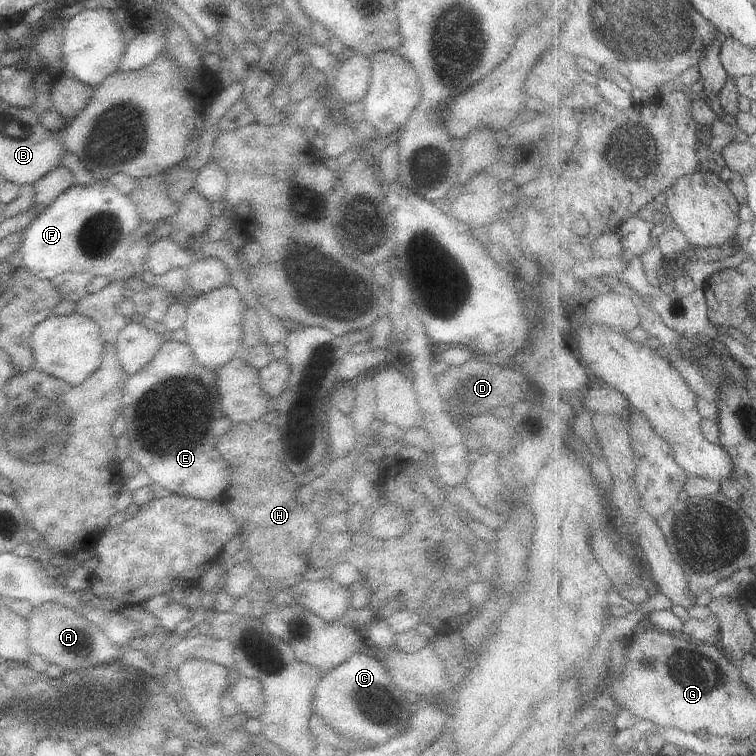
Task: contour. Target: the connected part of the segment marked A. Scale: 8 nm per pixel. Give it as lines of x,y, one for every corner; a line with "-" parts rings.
47,601
32,607
29,620
26,621
29,650
39,654
49,664
61,666
63,672
79,670
79,668
95,668
99,664
122,662
124,650
116,647
93,622
85,620
81,614
65,608
59,602

